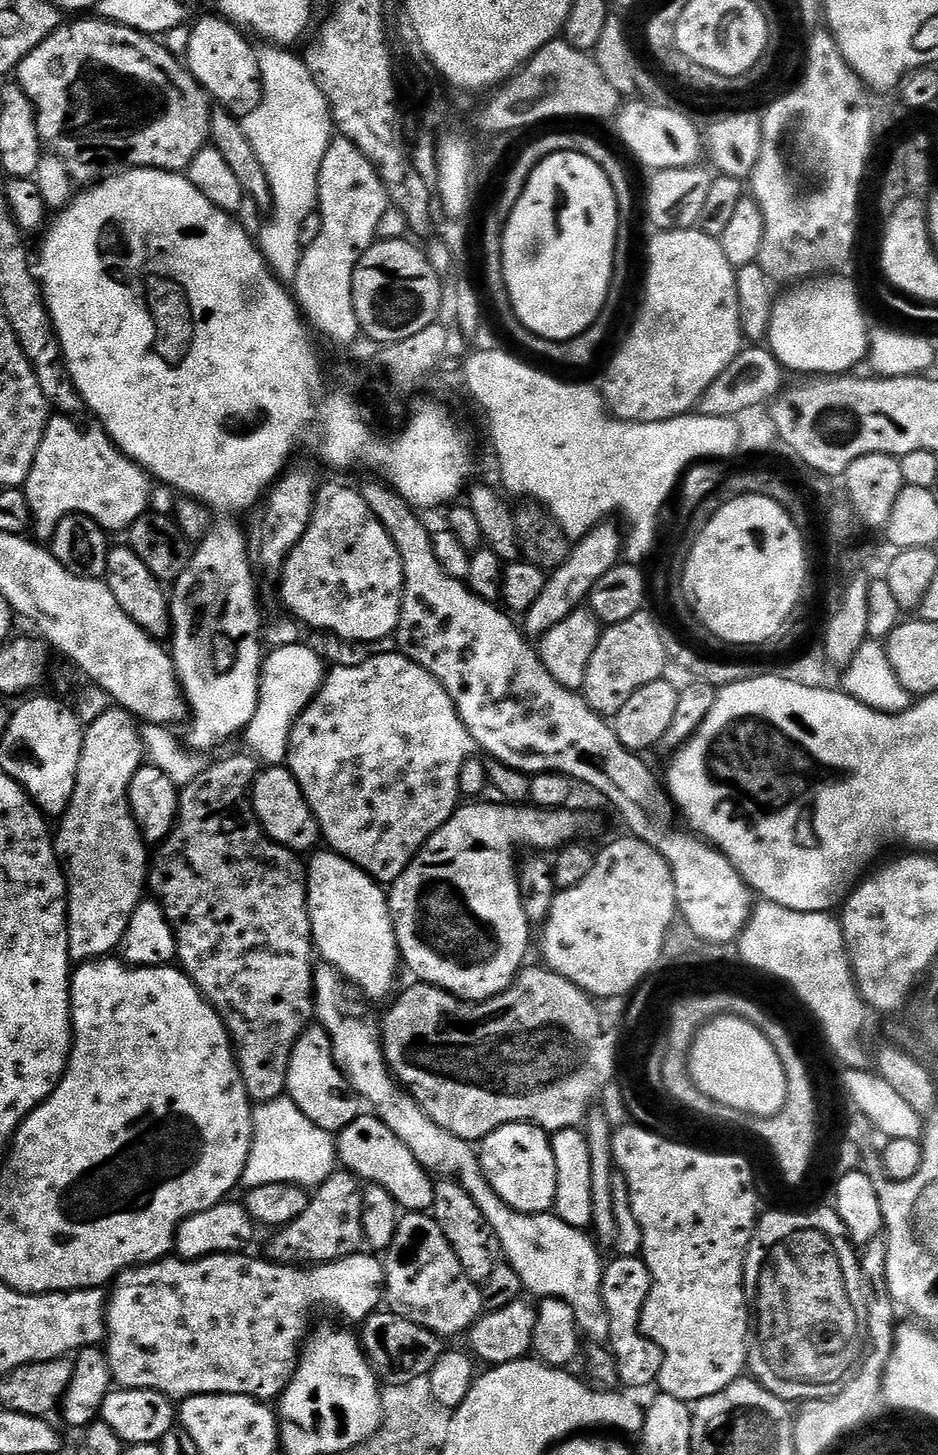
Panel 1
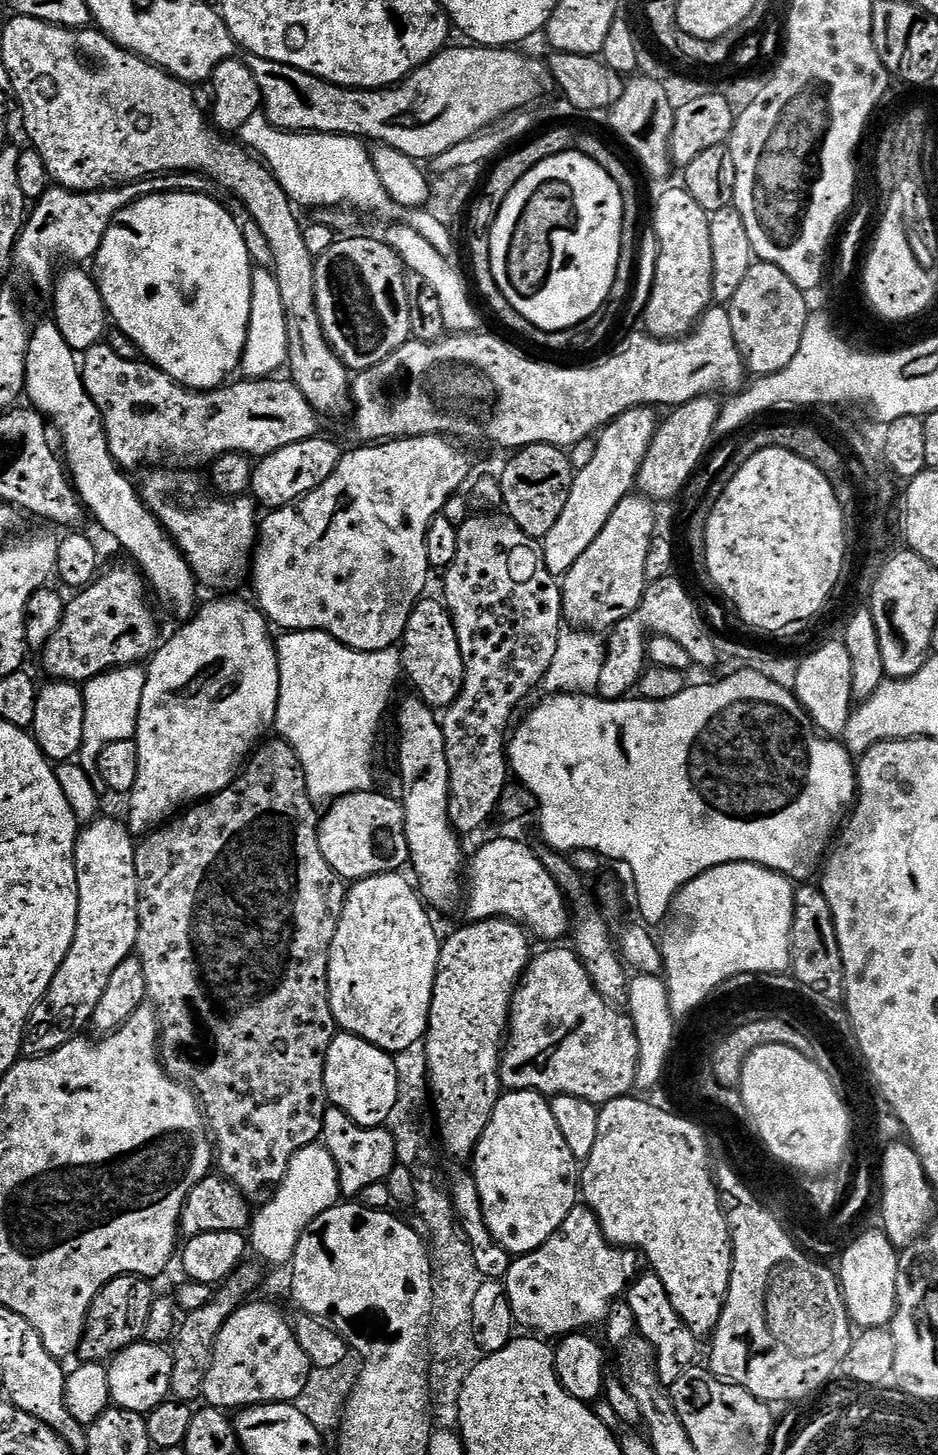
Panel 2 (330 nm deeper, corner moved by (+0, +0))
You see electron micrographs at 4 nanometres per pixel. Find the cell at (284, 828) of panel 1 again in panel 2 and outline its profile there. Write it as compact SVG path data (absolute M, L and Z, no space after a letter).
M377 790L351 792L331 801L318 820L322 856L345 882L365 880L383 872L400 872L409 863L404 805Z

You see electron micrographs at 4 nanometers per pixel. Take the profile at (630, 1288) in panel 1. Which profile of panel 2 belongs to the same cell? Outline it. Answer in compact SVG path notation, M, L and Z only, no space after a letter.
M651 1270L645 1272L645 1276L640 1276L637 1280L635 1277L629 1283L626 1299L630 1309L634 1312L637 1333L661 1353L672 1352L665 1360L663 1357L660 1368L660 1383L671 1386L674 1382L678 1382L680 1373L687 1372L697 1363L698 1338L692 1332L686 1331L684 1323L678 1318L678 1310L674 1310L674 1305L670 1302L670 1294L666 1294L666 1286L662 1286L662 1278L658 1278Z

